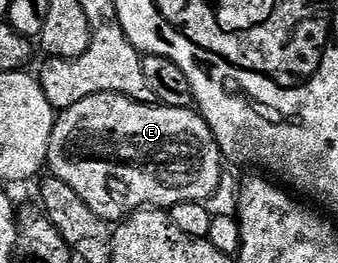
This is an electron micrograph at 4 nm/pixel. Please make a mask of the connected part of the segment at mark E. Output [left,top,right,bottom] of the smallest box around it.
[46,92,223,224]

